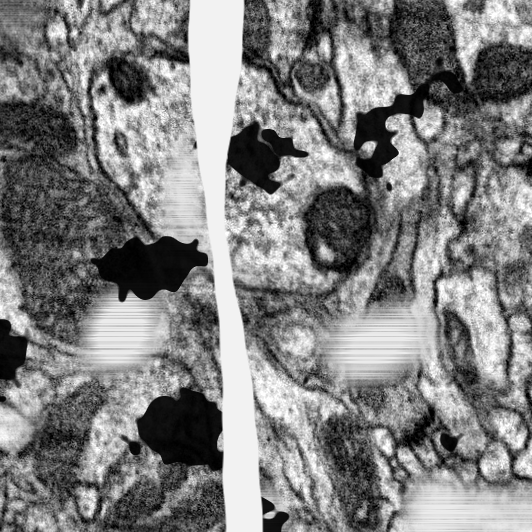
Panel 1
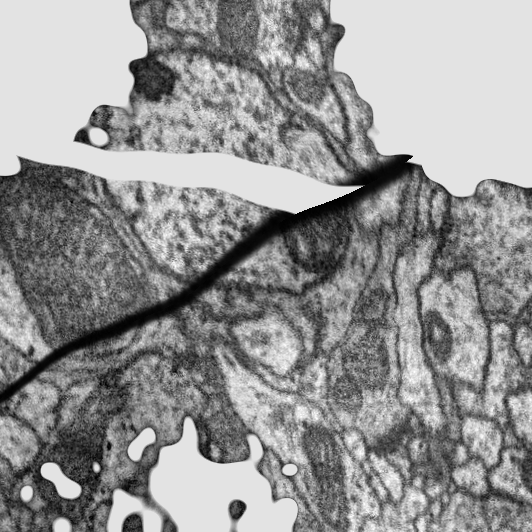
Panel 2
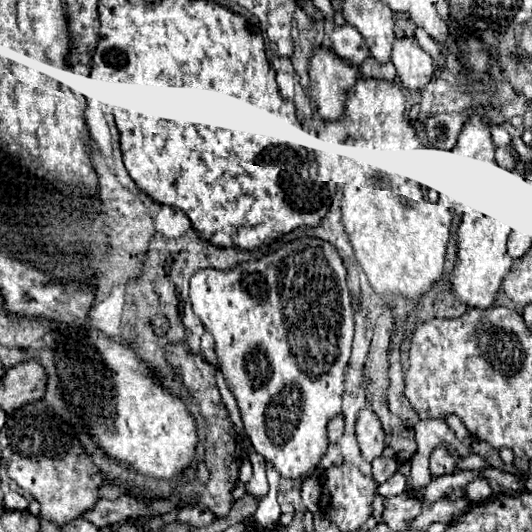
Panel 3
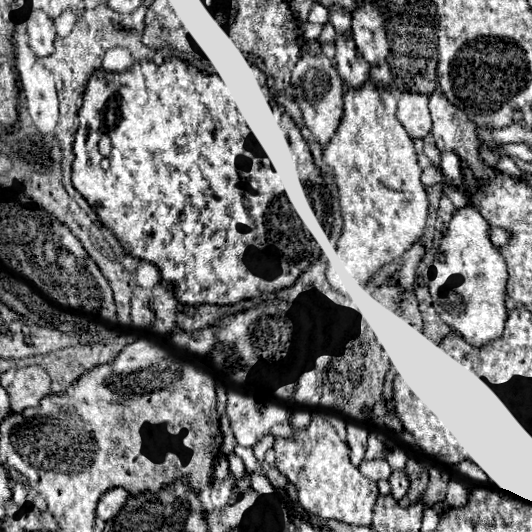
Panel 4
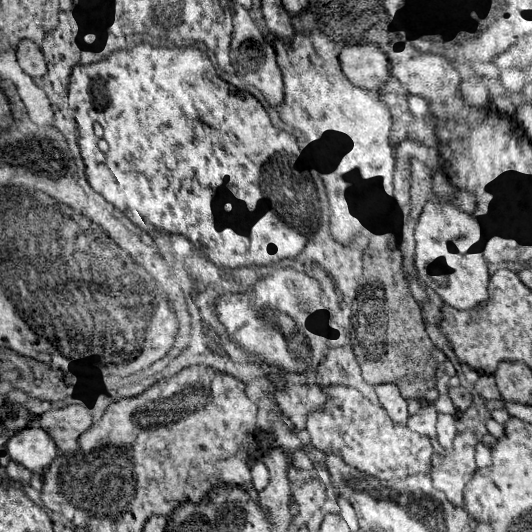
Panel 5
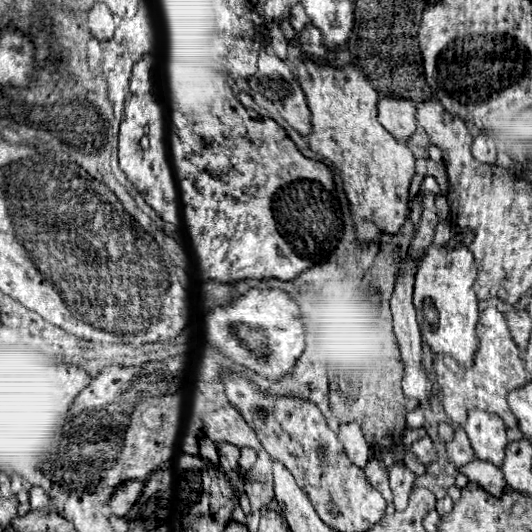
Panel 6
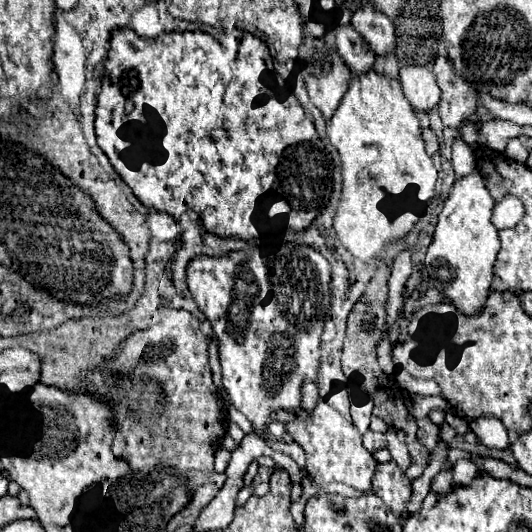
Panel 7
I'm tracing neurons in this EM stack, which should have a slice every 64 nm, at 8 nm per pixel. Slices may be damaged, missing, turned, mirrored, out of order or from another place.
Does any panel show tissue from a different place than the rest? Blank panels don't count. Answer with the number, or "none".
none

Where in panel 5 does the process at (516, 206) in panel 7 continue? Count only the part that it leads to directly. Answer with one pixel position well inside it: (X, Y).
(465, 201)

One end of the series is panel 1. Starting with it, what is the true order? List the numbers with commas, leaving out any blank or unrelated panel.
1, 2, 6, 5, 4, 7, 3

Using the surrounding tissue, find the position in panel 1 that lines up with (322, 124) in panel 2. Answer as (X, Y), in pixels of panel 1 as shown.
(320, 113)

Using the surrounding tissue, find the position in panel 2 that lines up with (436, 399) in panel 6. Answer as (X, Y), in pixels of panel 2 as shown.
(437, 407)

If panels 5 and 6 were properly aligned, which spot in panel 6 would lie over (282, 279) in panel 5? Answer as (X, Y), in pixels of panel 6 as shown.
(259, 293)

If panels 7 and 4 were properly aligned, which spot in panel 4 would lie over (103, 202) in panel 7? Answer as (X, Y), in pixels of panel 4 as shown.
(81, 245)

